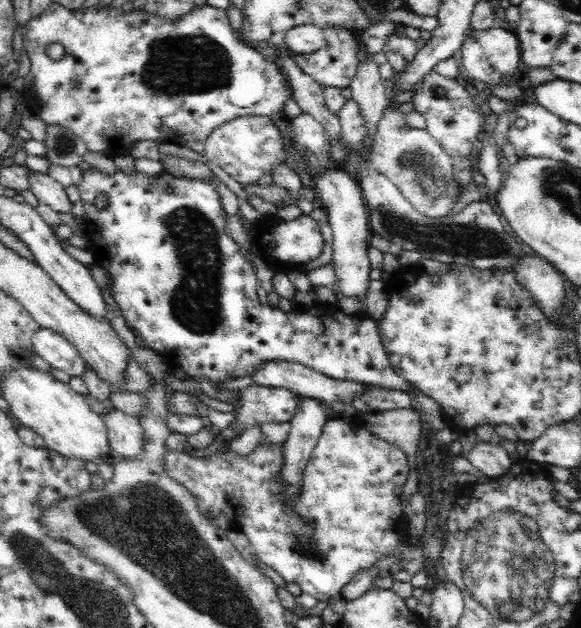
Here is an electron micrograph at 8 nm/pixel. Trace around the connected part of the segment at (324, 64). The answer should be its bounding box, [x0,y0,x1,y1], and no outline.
[292,26,358,87]

